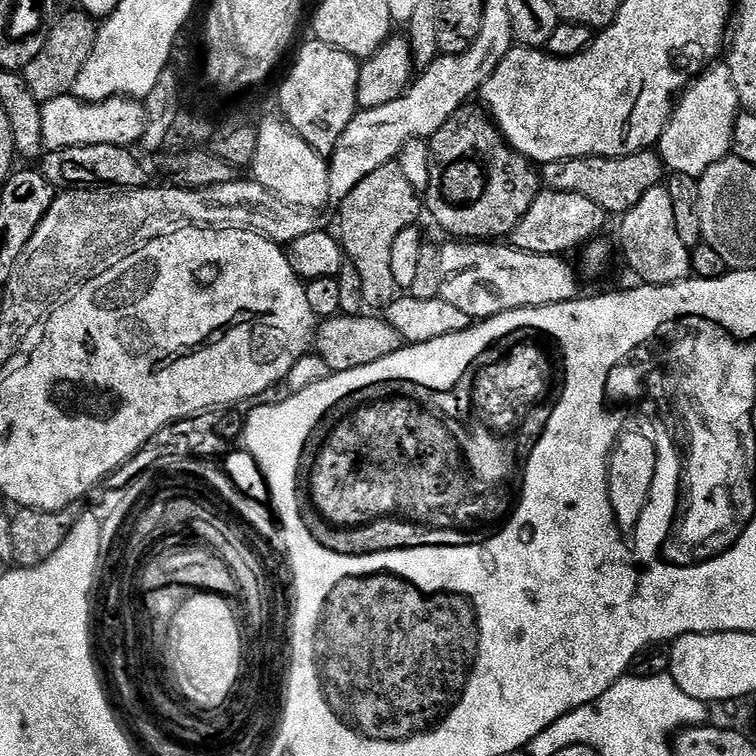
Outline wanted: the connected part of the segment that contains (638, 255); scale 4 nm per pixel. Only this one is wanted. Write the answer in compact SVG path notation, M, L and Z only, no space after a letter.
M667 187L651 188L638 203L623 213L620 224L620 248L624 251L624 260L632 267L632 272L637 276L637 281L644 284L677 284L692 276L692 253L678 238L678 230L674 230L674 202L670 202Z

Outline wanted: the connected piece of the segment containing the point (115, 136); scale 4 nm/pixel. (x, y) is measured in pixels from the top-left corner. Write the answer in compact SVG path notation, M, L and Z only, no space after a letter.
M71 94L45 101L42 105L42 134L45 149L56 151L70 146L118 145L139 143L146 124L145 107L135 99L116 97L102 103L86 103Z

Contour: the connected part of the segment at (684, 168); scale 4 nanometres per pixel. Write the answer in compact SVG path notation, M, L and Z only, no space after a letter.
M716 62L705 68L677 99L672 116L660 135L658 155L664 161L665 169L669 173L690 174L698 178L702 174L706 174L706 170L710 170L710 166L714 166L714 162L725 160L732 150L734 122L741 111L738 90L734 90L734 82L730 78L727 63Z

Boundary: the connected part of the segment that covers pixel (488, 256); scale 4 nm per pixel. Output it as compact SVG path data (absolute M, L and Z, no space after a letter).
M448 242L440 248L439 297L458 306L473 321L489 320L510 310L561 304L581 295L576 272L564 256L530 254L504 242Z

